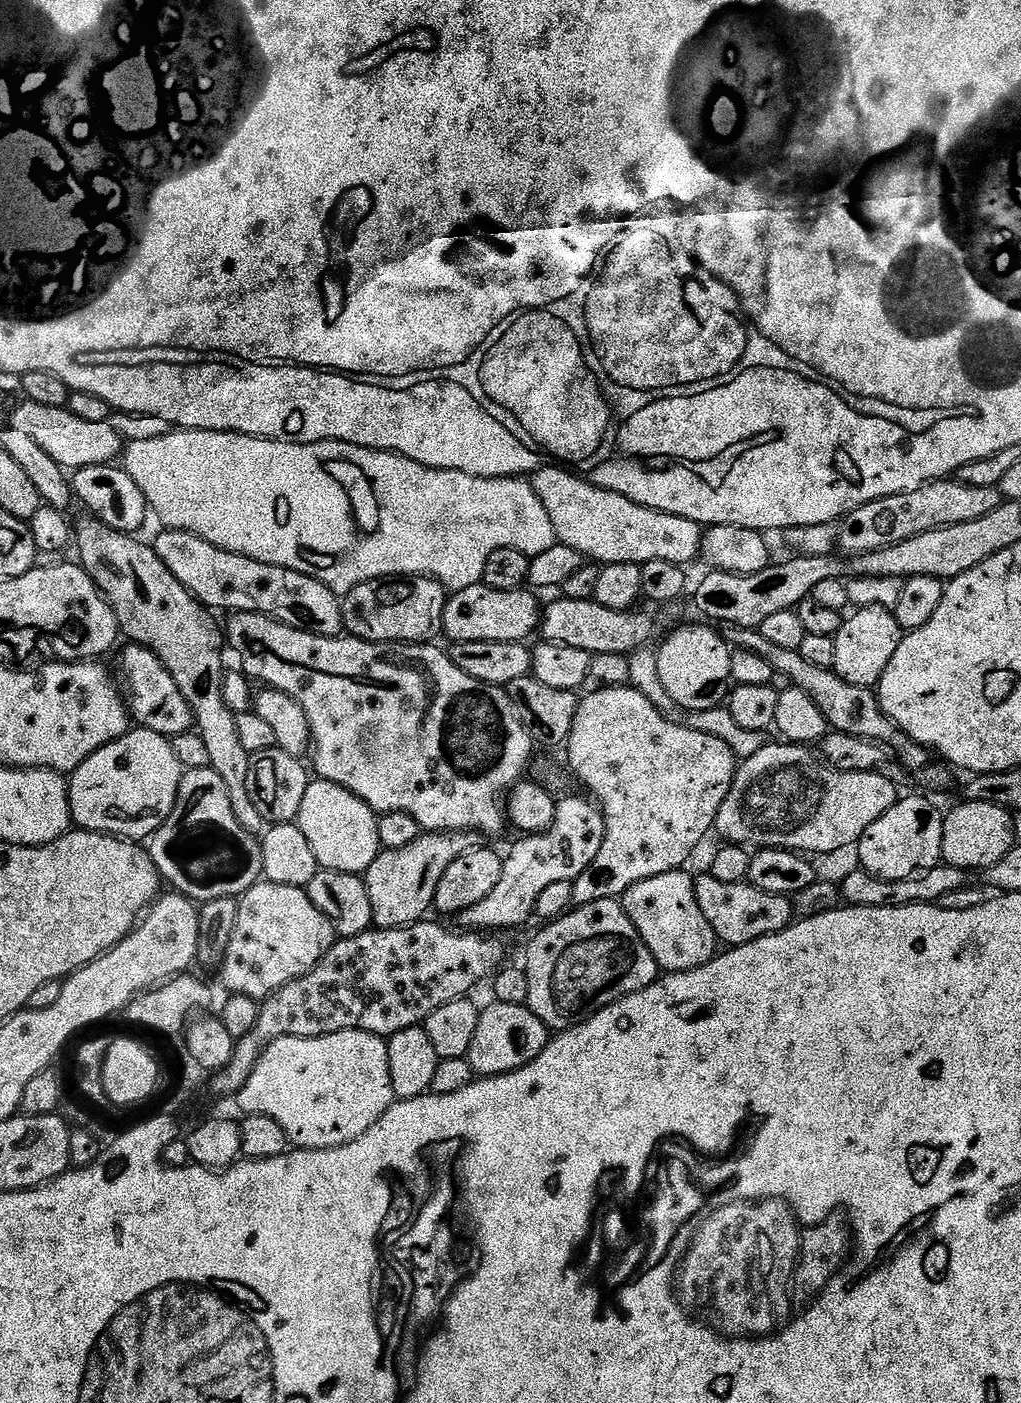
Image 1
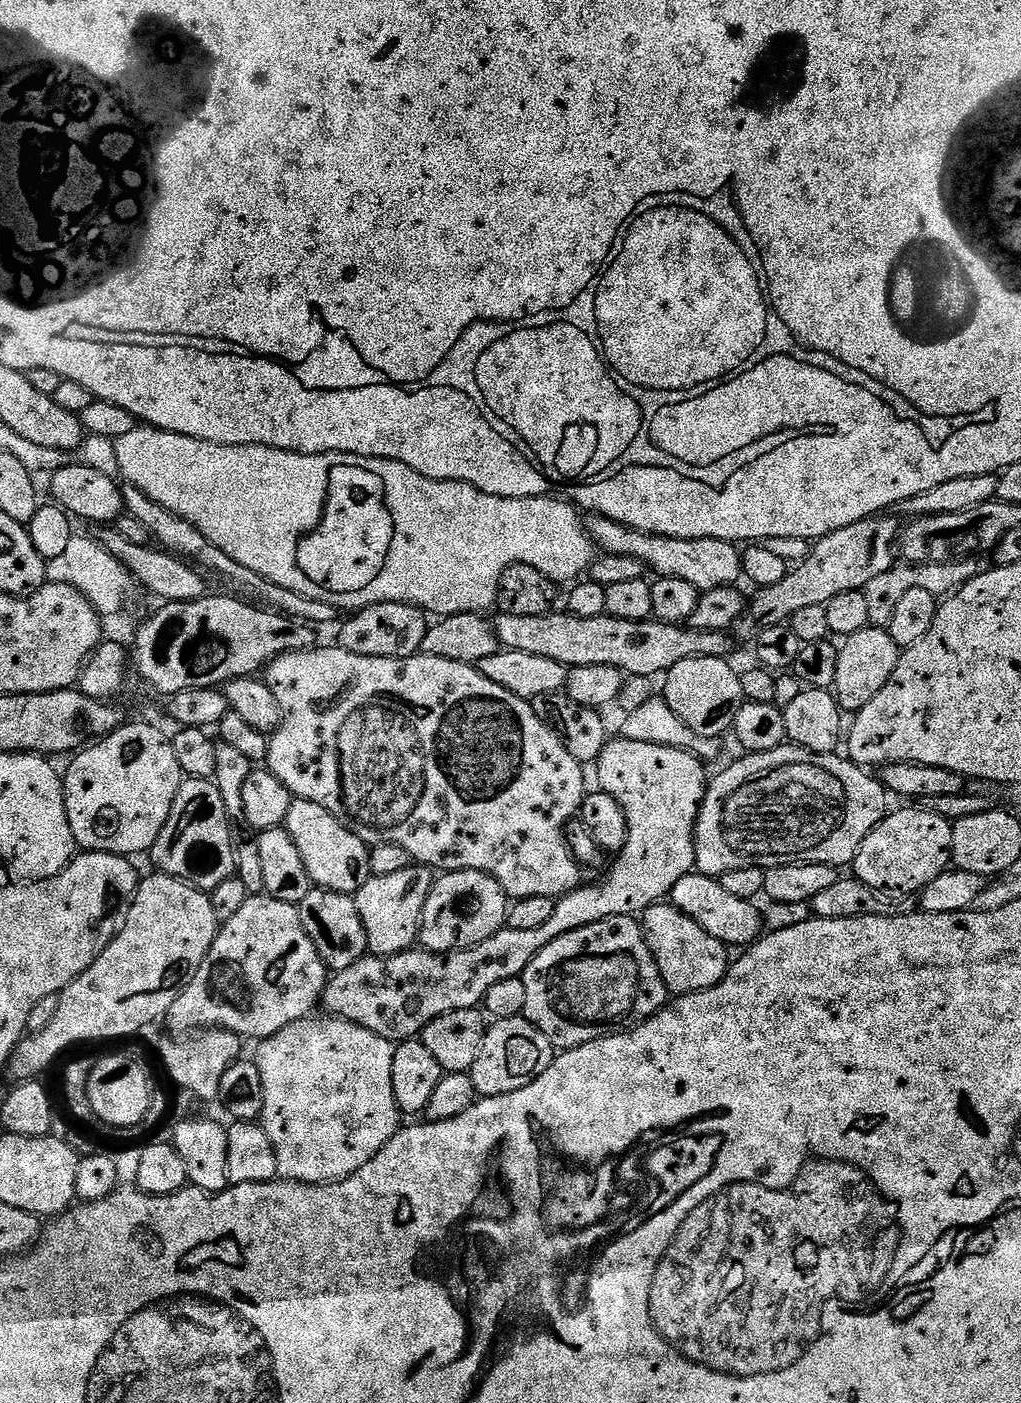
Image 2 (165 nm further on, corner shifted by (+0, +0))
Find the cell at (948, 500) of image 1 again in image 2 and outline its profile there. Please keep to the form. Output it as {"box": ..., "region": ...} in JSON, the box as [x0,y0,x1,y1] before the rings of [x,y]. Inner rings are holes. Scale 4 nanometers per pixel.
{"box":[734,514,898,637],"region":[[[877,514],[869,519],[859,520],[815,541],[811,545],[808,557],[789,570],[782,578],[782,582],[769,588],[759,589],[755,593],[757,596],[747,601],[743,616],[734,625],[734,632],[740,636],[755,637],[763,628],[791,621],[793,614],[797,610],[802,610],[802,606],[826,605],[830,602],[830,598],[838,598],[838,594],[846,594],[853,590],[863,590],[872,583],[874,578],[889,572],[894,567],[892,552],[894,556],[894,545],[898,540],[898,524],[888,516],[891,515]]]}

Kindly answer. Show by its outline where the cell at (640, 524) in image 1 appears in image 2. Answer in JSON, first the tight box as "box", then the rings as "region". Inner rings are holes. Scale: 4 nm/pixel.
{"box":[586,514,742,593],"region":[[[595,514],[587,517],[586,531],[601,553],[640,559],[645,569],[652,571],[653,568],[657,572],[657,577],[682,578],[682,582],[690,582],[690,586],[697,588],[700,593],[735,585],[736,579],[742,576],[742,552],[731,540],[683,540],[654,536]]]}

